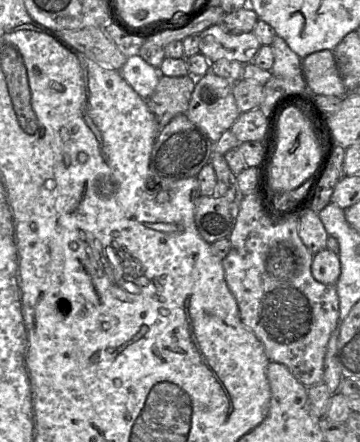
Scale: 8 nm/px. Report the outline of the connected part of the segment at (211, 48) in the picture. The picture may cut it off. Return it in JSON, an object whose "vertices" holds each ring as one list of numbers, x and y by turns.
{"vertices":[[216,24,199,35,200,53,209,61,227,59,247,64,253,61,261,47,253,32,230,33]]}

